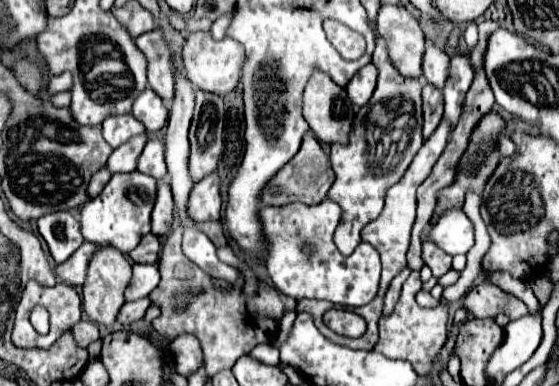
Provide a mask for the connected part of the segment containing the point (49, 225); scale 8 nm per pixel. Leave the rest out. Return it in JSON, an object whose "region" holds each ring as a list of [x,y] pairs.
{"region":[[[54,212],[38,220],[38,230],[46,240],[56,264],[68,260],[84,242],[80,224],[72,212]]]}

